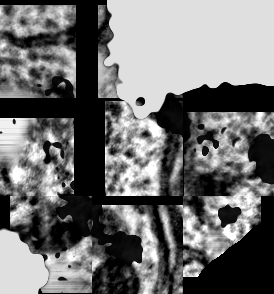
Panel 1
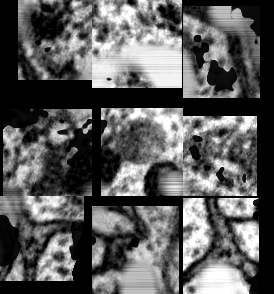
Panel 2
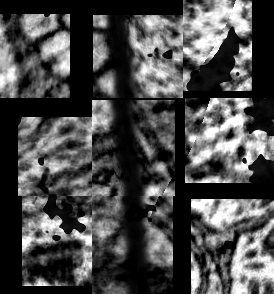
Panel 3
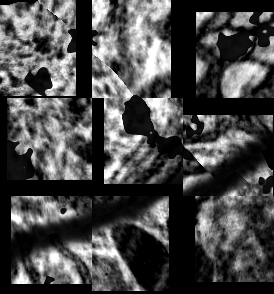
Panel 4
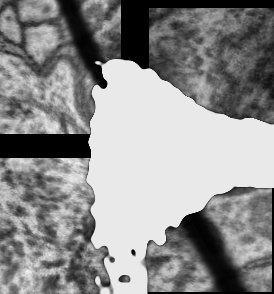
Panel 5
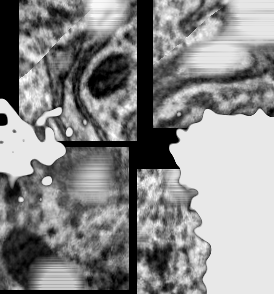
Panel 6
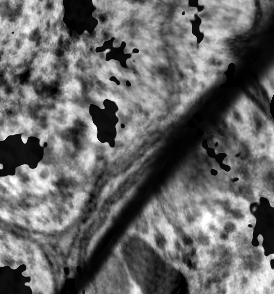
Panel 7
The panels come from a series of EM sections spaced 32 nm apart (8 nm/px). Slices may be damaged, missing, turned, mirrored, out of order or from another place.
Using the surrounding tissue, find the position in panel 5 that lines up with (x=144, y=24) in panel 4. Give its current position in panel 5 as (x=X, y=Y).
(x=38, y=88)

